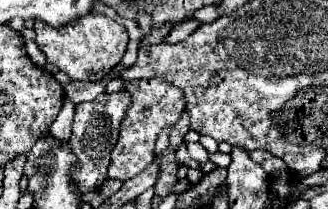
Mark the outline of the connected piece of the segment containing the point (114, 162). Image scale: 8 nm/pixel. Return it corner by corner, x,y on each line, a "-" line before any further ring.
139,79
139,81
127,81
123,85
123,91
131,95
131,107
127,107
127,115
119,129
119,141
111,151
111,165
107,169
107,179
131,179
139,175
153,159
155,141
163,127
173,127
183,109
185,109
185,95
179,91
179,87
167,83
165,79

